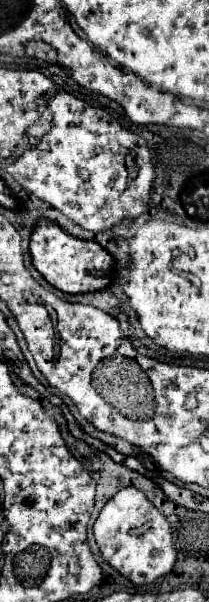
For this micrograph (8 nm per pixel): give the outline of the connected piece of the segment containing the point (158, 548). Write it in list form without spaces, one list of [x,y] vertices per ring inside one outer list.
[[[136,486],[118,490],[112,500],[104,504],[94,522],[94,538],[104,560],[134,584],[156,582],[160,576],[170,574],[176,564],[170,522],[144,498],[142,490],[136,490]]]

